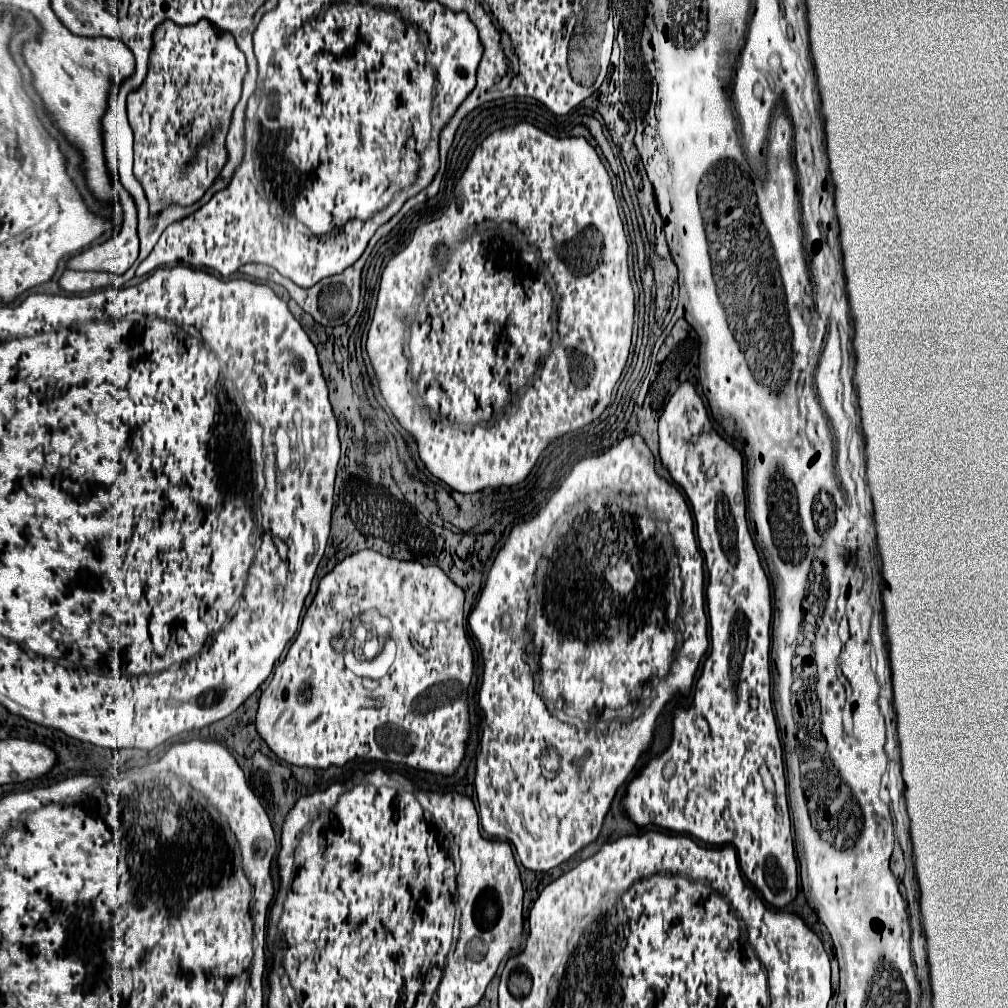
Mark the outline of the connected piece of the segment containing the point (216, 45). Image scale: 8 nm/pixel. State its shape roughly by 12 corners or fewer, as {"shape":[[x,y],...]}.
{"shape":[[208,19],[156,27],[128,95],[134,177],[202,199],[246,57]]}

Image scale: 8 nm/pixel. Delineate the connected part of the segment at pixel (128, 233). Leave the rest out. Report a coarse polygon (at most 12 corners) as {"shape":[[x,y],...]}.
{"shape":[[122,201],[122,231],[68,261],[74,271],[122,275],[138,257],[136,207]]}

